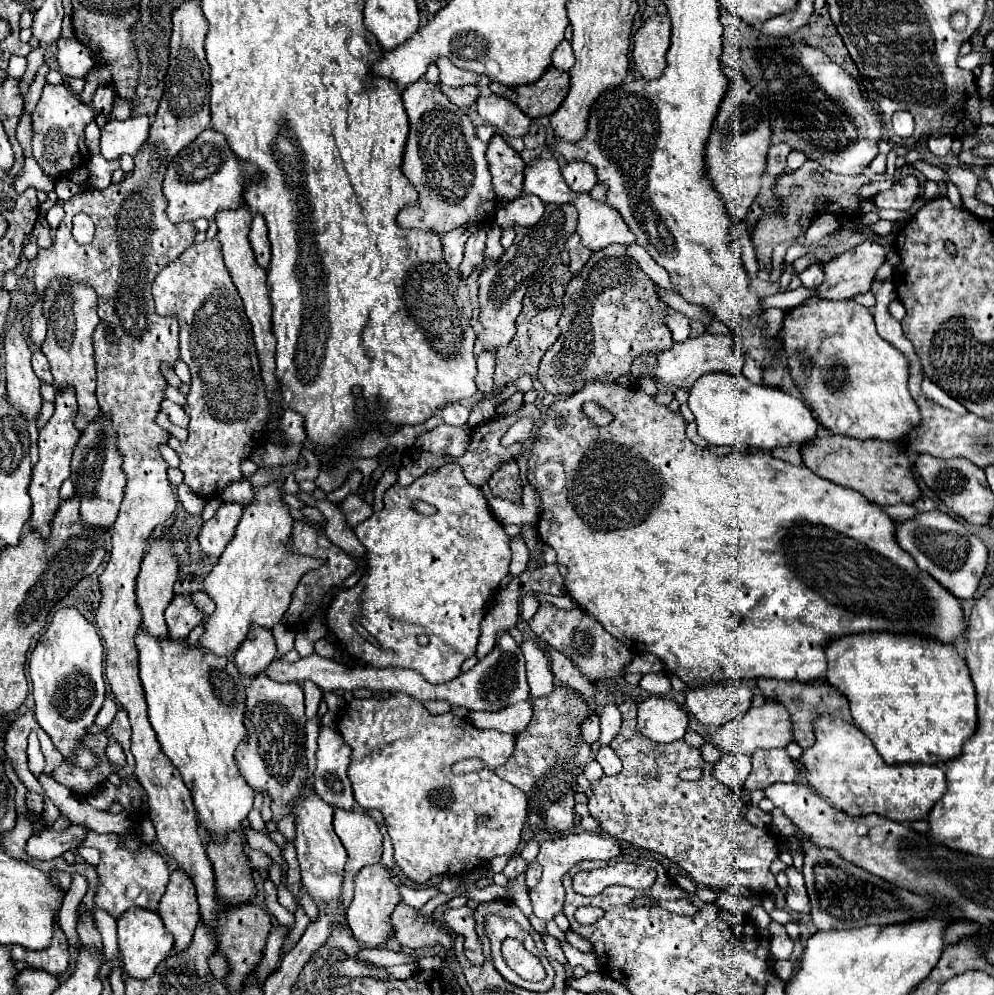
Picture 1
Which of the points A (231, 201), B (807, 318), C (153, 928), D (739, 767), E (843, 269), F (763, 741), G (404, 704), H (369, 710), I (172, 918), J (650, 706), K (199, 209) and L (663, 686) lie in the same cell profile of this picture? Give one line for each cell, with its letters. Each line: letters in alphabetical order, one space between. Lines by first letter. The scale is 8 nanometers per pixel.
A K
B
C
D
E
F
G H
I
J
L

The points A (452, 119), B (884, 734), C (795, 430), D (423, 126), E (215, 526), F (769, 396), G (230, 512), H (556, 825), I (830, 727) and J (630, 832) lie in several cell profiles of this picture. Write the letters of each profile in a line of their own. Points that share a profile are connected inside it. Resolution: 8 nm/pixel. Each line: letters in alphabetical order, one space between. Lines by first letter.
A D
B
C F
E G
H
I
J

